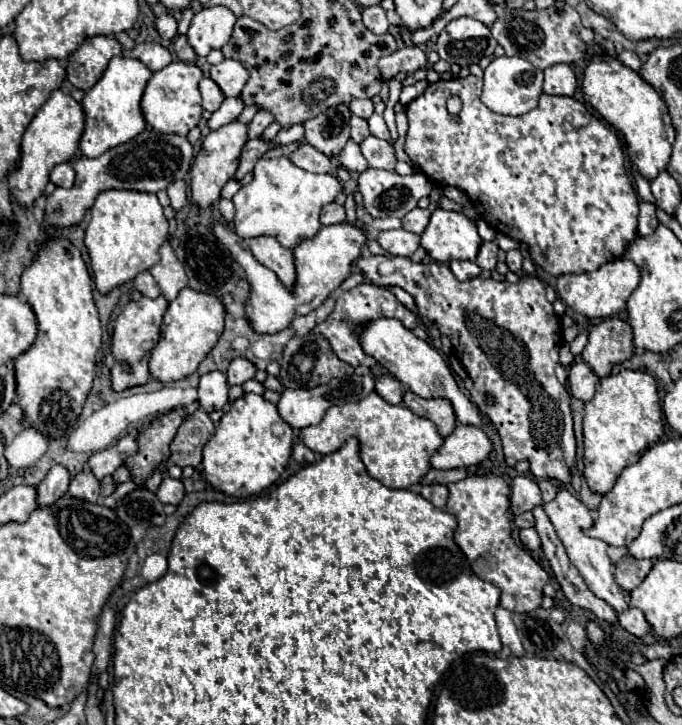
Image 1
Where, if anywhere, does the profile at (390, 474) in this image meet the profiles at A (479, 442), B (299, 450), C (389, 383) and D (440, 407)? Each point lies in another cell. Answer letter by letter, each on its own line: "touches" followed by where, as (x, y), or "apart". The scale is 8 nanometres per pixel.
A: touches (435, 452)
B: touches (307, 446)
C: touches (385, 400)
D: touches (425, 418)

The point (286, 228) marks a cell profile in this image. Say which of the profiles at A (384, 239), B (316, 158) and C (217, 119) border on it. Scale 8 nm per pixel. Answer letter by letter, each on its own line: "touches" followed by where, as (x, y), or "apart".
A: apart
B: touches (308, 170)
C: apart

